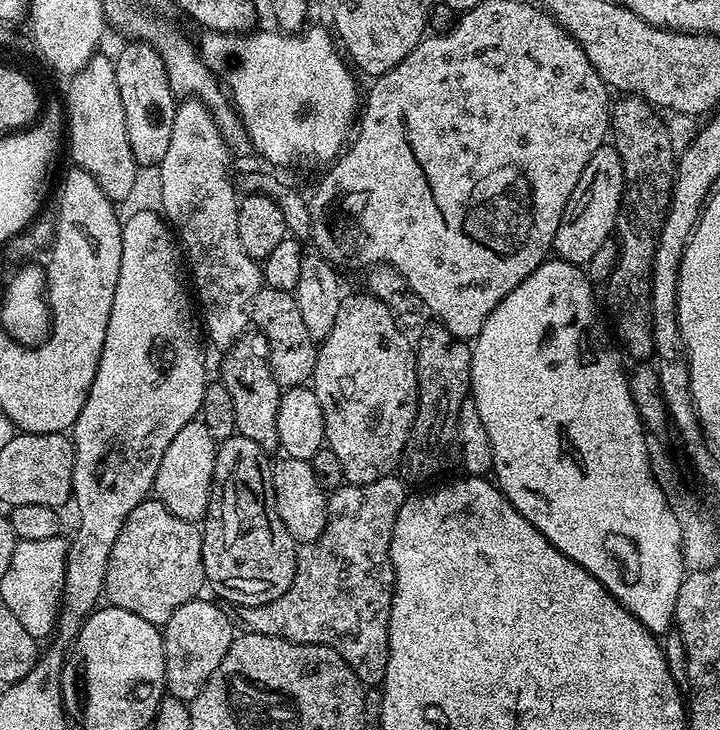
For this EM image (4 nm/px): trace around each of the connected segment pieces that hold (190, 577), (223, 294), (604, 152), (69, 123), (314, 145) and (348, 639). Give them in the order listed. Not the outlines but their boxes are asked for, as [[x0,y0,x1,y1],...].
[[104,498,205,626],[158,98,262,350],[552,142,623,264],[66,54,138,202],[198,26,360,168],[234,475,406,686]]

